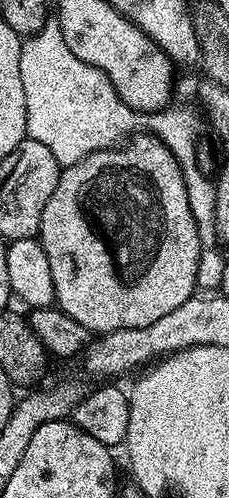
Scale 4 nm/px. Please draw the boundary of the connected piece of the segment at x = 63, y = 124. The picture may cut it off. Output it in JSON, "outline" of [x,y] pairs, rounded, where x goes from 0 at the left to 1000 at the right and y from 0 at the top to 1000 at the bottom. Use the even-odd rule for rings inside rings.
{"outline":[[[240,44],[197,48],[188,60],[96,86],[83,157],[100,157],[118,205],[122,279],[188,285],[271,333],[345,325],[402,305],[524,291],[616,249],[620,235],[528,203],[467,149],[293,100],[275,60]]]}

